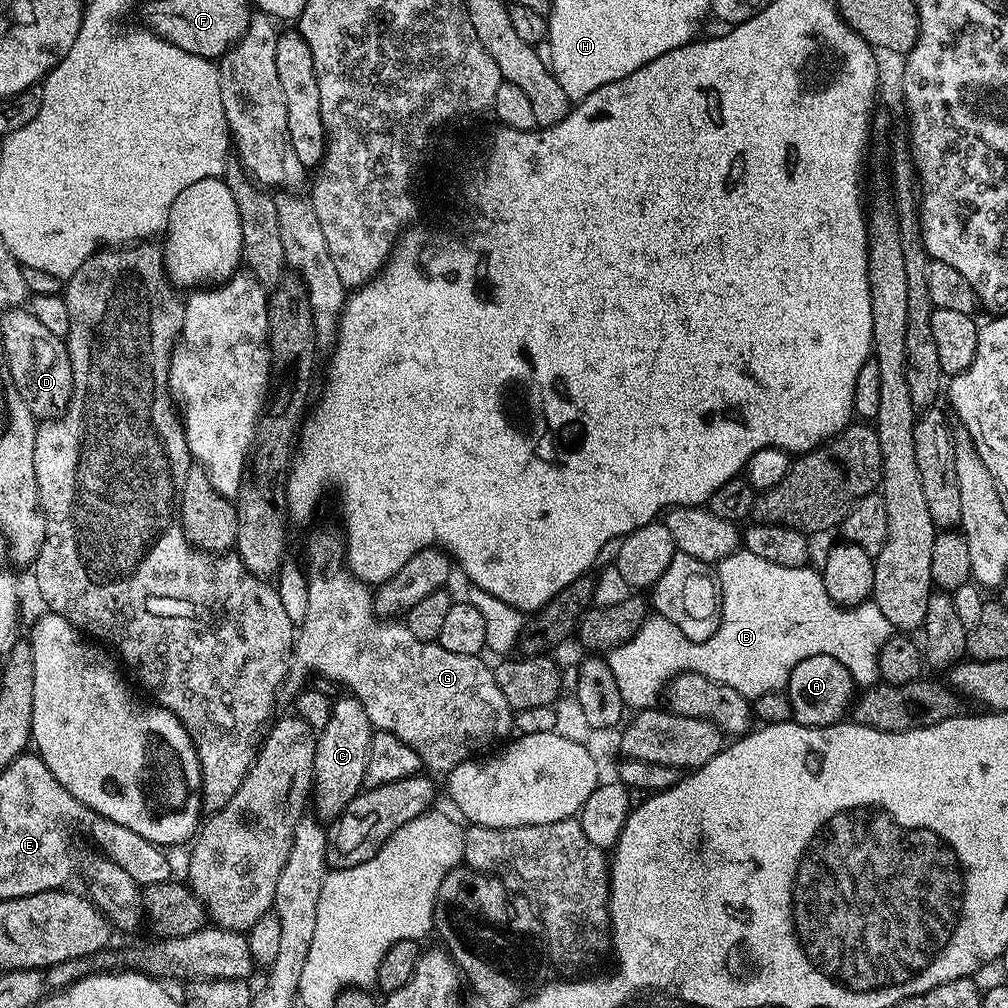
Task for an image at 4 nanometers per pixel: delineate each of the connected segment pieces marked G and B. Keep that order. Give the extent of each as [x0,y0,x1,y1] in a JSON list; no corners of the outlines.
[[294,528,514,774],[606,550,894,709]]

